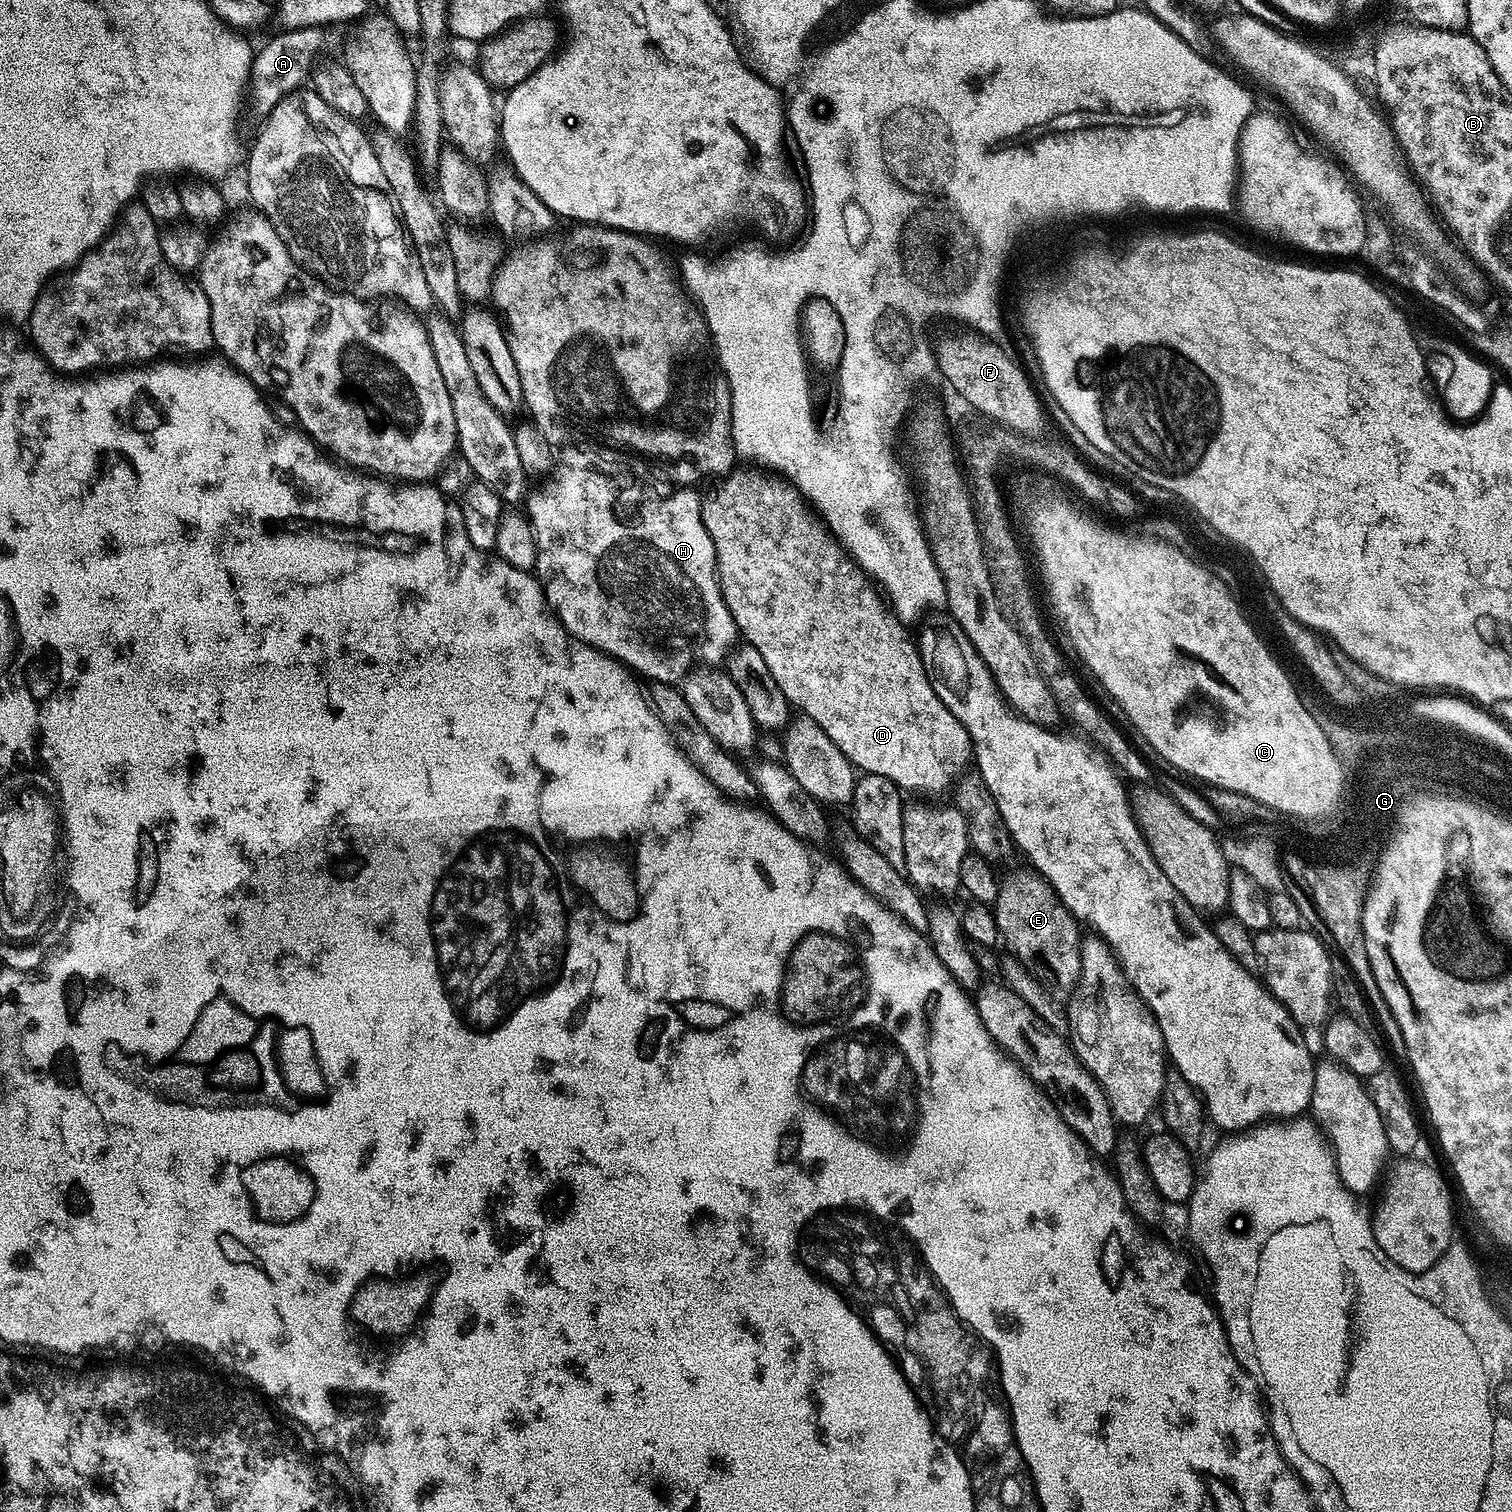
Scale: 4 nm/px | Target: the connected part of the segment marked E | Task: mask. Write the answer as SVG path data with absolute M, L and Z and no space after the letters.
M1023 867L1016 868L1013 872L1006 873L1005 876L1003 873L999 877L1000 889L994 911L1000 931L1000 940L1003 943L1008 943L1009 950L1024 963L1021 965L1031 972L1036 979L1048 985L1049 989L1075 989L1076 985L1080 983L1080 967L1082 966L1082 958L1080 957L1081 925L1069 908L1060 901L1058 894L1050 886L1050 882L1031 867Z

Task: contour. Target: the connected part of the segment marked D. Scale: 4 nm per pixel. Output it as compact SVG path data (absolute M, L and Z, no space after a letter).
M760 466L744 467L748 468L737 467L717 483L720 485L717 486L712 500L704 498L700 502L702 522L716 551L716 575L720 577L720 589L736 623L737 633L750 646L754 646L758 654L762 654L766 666L770 666L770 674L774 674L774 682L778 682L778 690L786 694L789 705L797 713L814 718L814 722L818 722L818 726L826 730L826 738L830 738L830 742L834 742L834 746L838 746L838 750L846 754L853 768L869 776L890 778L890 782L894 782L905 793L944 792L947 788L949 791L967 769L964 767L967 764L969 767L973 759L972 739L966 726L962 726L962 722L958 722L958 718L954 718L954 714L946 710L942 698L934 694L934 686L920 657L917 641L913 633L912 636L908 633L909 625L896 615L889 601L882 595L881 589L874 583L873 577L856 563L848 549L836 538L832 528L813 511L808 500L791 480Z

